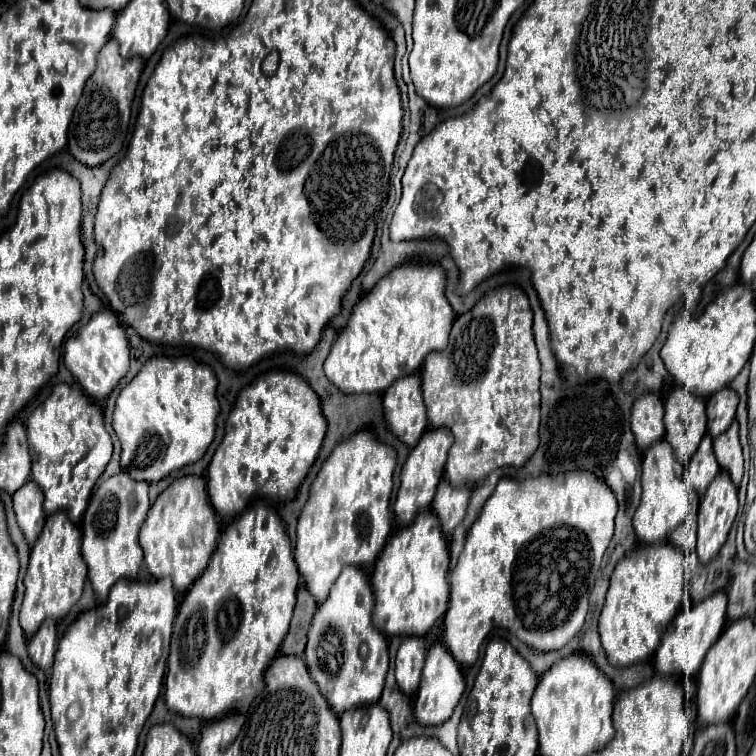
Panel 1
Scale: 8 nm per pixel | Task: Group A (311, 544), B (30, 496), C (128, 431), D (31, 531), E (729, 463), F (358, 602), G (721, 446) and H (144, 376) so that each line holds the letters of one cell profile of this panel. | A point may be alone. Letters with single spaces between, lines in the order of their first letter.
A
B D
C H
E G
F

